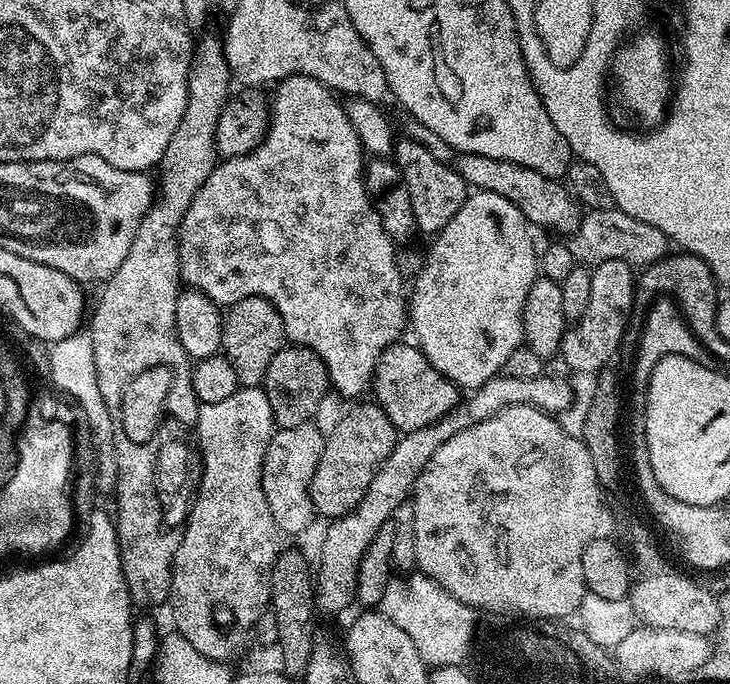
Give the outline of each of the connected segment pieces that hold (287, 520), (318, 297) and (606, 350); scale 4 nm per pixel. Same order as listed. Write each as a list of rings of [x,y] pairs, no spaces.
[[[312,422],[273,431],[262,466],[262,490],[266,494],[266,506],[270,506],[270,514],[274,514],[277,533],[289,532],[290,537],[296,538],[314,517],[310,482],[314,470],[318,470],[318,458],[322,458],[324,437],[325,433]]]
[[[288,76],[275,85],[276,93],[270,96],[270,119],[264,140],[250,153],[244,156],[221,159],[216,169],[206,178],[206,182],[194,194],[190,206],[180,223],[178,239],[180,242],[180,278],[189,289],[206,294],[214,303],[231,306],[242,302],[242,298],[261,296],[266,298],[278,310],[284,323],[284,335],[293,345],[308,347],[318,354],[328,371],[329,385],[341,397],[360,396],[369,391],[374,374],[374,366],[390,345],[401,339],[400,331],[406,328],[406,288],[400,277],[400,268],[396,265],[396,256],[384,252],[390,248],[390,241],[382,222],[376,213],[364,185],[364,165],[366,153],[360,145],[358,134],[347,118],[343,103],[337,93],[309,76]]]
[[[607,260],[592,268],[590,302],[586,310],[565,331],[559,355],[569,364],[573,373],[597,372],[607,369],[619,353],[622,334],[632,317],[632,303],[636,297],[636,277],[633,265],[625,260]]]

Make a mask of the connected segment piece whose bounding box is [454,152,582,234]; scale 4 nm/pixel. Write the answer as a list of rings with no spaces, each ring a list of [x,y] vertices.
[[[469,152],[457,155],[454,167],[456,173],[468,183],[469,189],[490,194],[502,194],[502,198],[514,202],[514,206],[522,210],[529,225],[537,229],[538,227],[553,228],[556,232],[571,234],[580,226],[581,205],[559,179],[543,176],[538,174],[538,170],[530,170],[526,166],[518,166],[518,162],[506,162],[502,158],[486,158],[482,154],[470,154]]]

